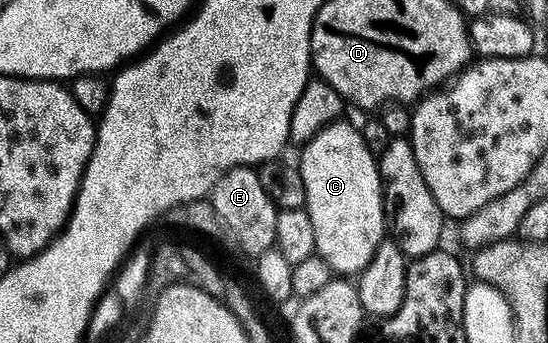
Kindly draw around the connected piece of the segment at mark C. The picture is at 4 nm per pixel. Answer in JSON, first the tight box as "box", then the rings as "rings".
{"box":[297,119,388,275],"rings":[[[335,119],[317,135],[301,146],[302,161],[297,162],[306,188],[306,213],[312,219],[316,235],[314,248],[338,275],[357,275],[372,259],[376,247],[388,233],[386,206],[382,200],[382,176],[378,173],[375,154],[367,145],[359,126],[349,125],[346,119]]]}

